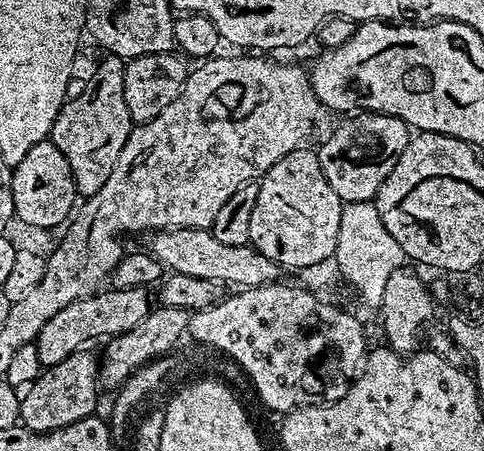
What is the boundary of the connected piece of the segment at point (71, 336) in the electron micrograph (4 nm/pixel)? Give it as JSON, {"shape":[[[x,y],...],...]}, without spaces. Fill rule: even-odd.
{"shape":[[[108,288],[100,290],[83,300],[63,307],[44,324],[36,339],[36,358],[42,366],[58,364],[71,353],[87,345],[91,338],[112,337],[133,329],[151,310],[146,288]]]}

